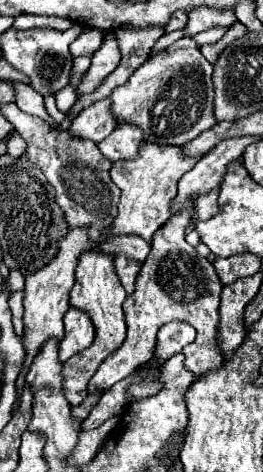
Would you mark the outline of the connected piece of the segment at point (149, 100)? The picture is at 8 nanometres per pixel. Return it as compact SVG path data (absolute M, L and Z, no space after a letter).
M216 27L200 32L193 38L185 36L151 56L145 66L133 72L133 78L129 78L125 86L119 86L111 94L113 114L117 116L117 122L137 124L143 130L145 140L149 142L165 142L179 146L195 140L201 132L213 128L217 120L213 118L211 64L205 60L199 46L205 45L205 42L217 42L227 30Z

